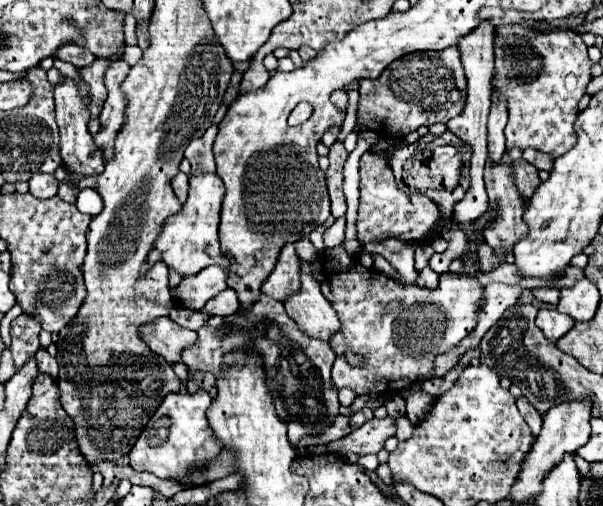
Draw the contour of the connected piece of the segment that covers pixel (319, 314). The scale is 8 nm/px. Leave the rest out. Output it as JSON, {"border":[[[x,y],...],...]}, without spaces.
{"border":[[[301,262],[301,288],[297,294],[285,298],[285,308],[297,326],[313,338],[329,340],[339,330],[337,314],[323,296],[321,284],[313,278],[309,262]]]}

